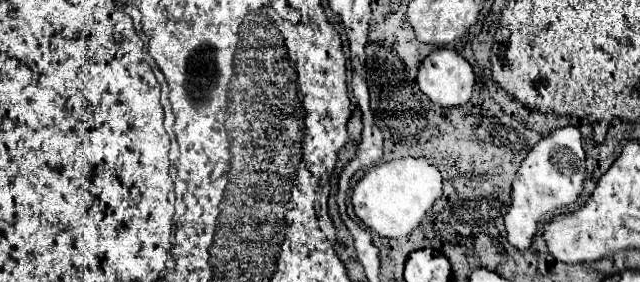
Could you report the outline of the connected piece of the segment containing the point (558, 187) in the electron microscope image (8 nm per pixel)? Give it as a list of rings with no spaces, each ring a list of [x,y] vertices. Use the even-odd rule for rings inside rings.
[[[569,125],[545,135],[521,161],[521,167],[511,183],[511,205],[503,217],[509,243],[517,249],[529,249],[539,217],[551,215],[575,203],[581,197],[585,175],[585,151],[579,129]]]

